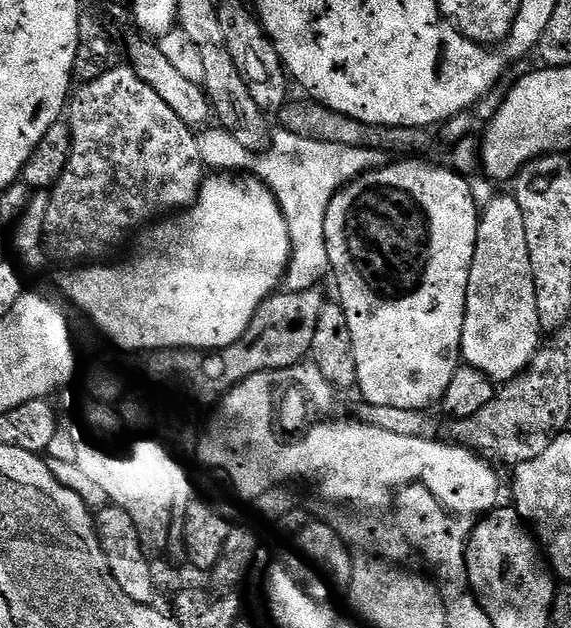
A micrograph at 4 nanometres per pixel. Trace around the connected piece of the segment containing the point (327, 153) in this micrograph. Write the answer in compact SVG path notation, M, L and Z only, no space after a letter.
M204 128L198 134L198 148L205 167L216 172L251 172L280 201L292 236L292 259L288 262L286 286L290 290L310 290L321 285L320 270L327 271L326 212L330 200L354 178L385 165L386 156L380 150L350 148L307 138L293 130L275 131L270 145L263 152L243 146L223 128Z

